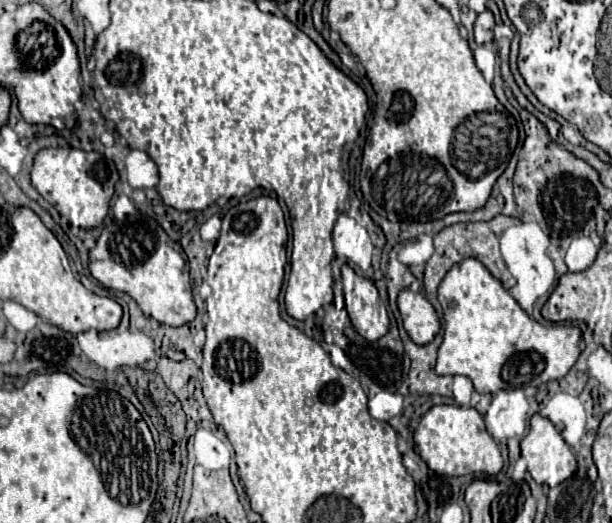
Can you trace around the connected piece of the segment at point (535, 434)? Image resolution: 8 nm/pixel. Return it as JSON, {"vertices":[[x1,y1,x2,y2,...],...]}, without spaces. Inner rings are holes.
{"vertices":[[532,415,530,419,530,431,522,439,522,457,528,461,528,471,534,477,536,483,556,487,558,483,566,481,577,471,577,461,572,447,562,439,560,431,554,427,554,423,542,415]]}

